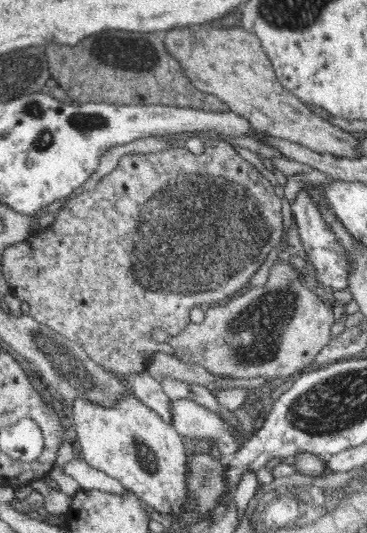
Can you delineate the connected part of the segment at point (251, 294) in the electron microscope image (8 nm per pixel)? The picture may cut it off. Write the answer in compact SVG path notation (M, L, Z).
M298 260L298 263L280 261L278 271L272 271L266 283L249 282L226 304L207 305L206 318L202 323L189 322L176 336L170 339L174 355L178 360L200 365L211 375L219 379L264 379L288 380L297 372L311 369L316 354L332 341L332 325L334 325L333 309L318 296L318 283L314 283L314 267L310 263Z

